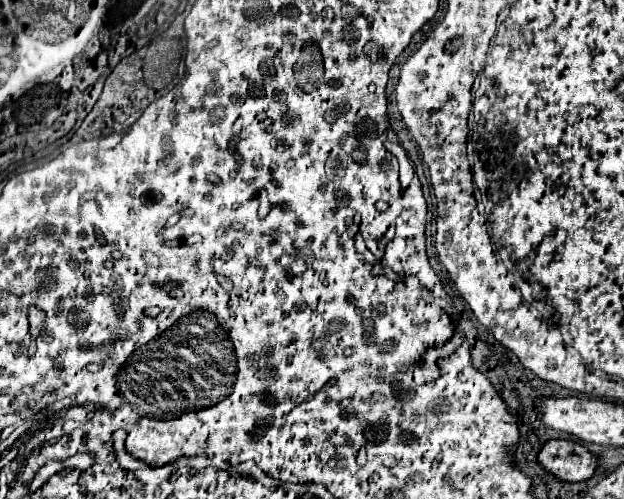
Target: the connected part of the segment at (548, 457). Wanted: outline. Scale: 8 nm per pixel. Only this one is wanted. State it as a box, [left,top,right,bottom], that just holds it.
[538,439,598,481]

